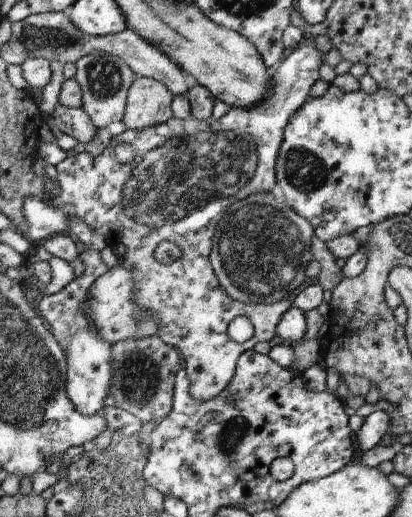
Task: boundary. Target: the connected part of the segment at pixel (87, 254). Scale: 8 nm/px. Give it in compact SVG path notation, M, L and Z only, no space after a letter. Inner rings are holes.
M81 248L79 256L86 264L85 271L76 276L67 287L64 286L60 292L47 296L37 295L37 302L41 305L42 317L46 318L50 329L53 329L54 337L57 337L61 348L66 350L68 372L65 392L82 415L93 416L96 411L103 409L104 399L108 395L113 379L112 344L98 337L91 323L90 313L84 312L83 309L89 296L89 289L109 270L100 259L98 250Z

